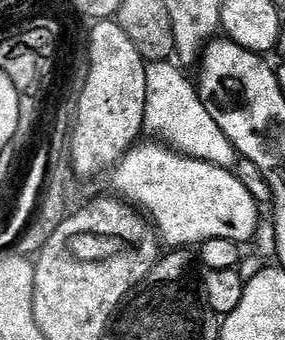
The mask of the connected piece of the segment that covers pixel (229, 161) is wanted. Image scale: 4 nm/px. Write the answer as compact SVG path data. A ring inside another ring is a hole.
M157 60L148 63L147 66L147 93L145 94L145 118L143 119L143 127L148 133L152 132L152 137L158 138L160 141L166 142L176 152L182 152L184 156L191 156L195 160L204 160L218 168L234 169L237 164L237 153L233 145L229 142L229 138L225 138L225 134L221 130L221 126L217 126L217 122L213 118L213 114L209 114L207 105L203 103L203 99L199 97L198 87L183 72L184 69L178 63L171 60Z

